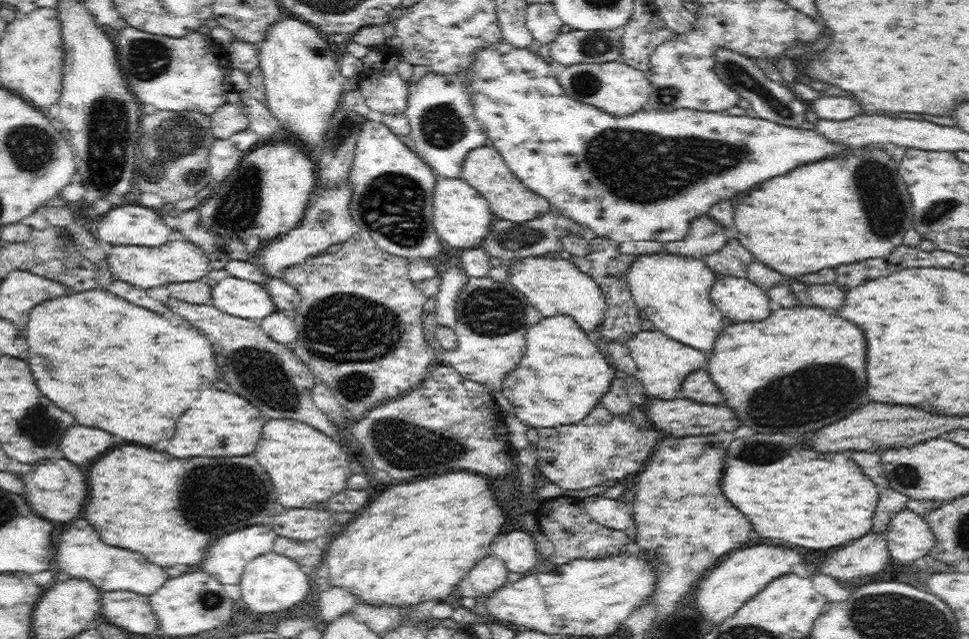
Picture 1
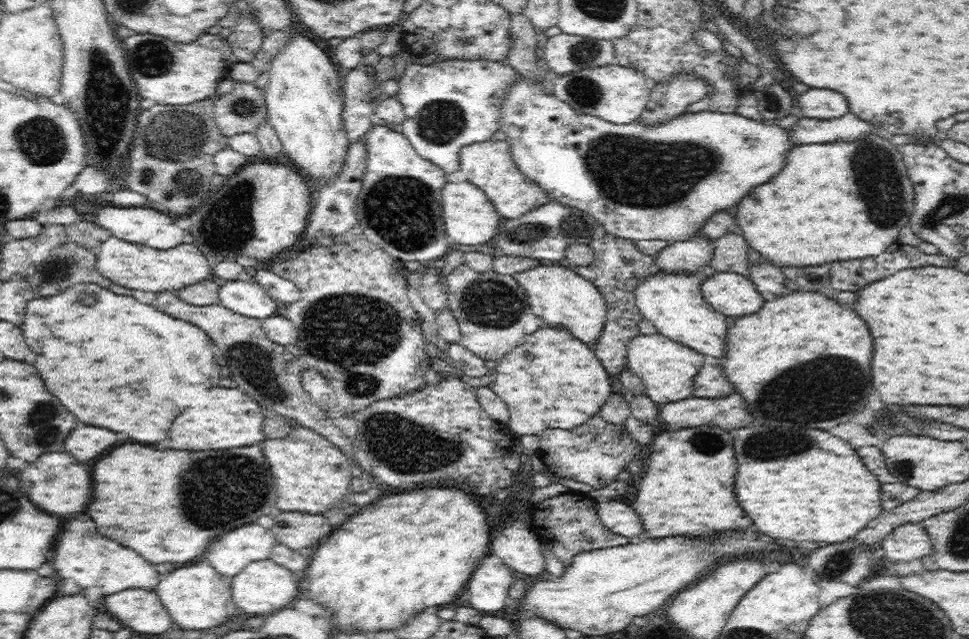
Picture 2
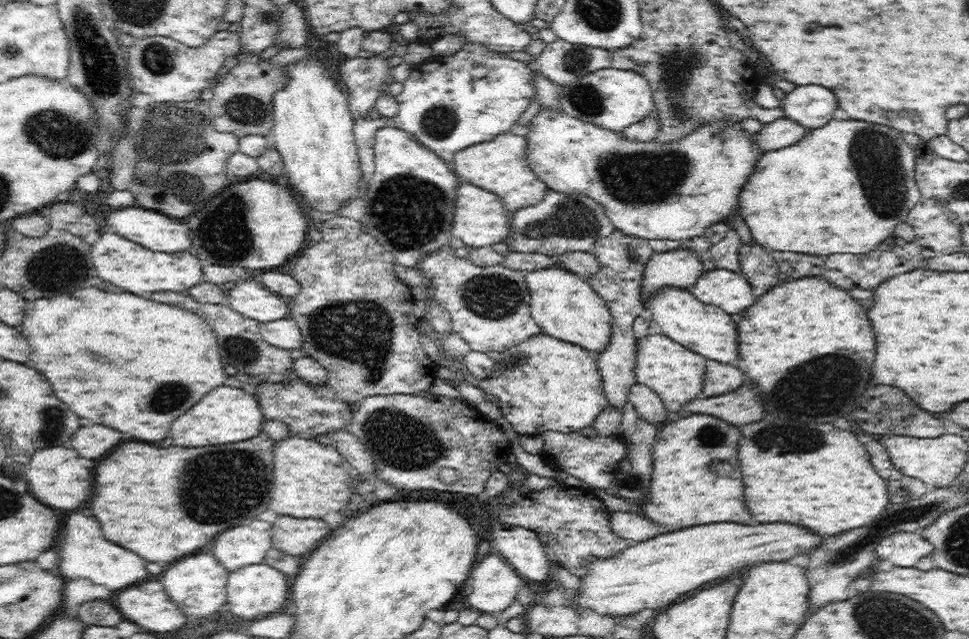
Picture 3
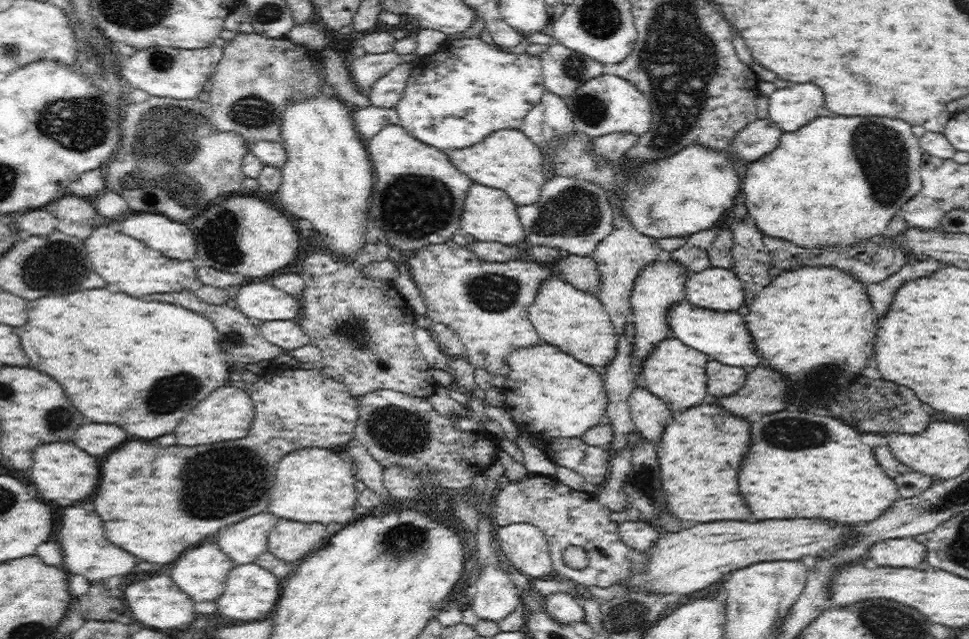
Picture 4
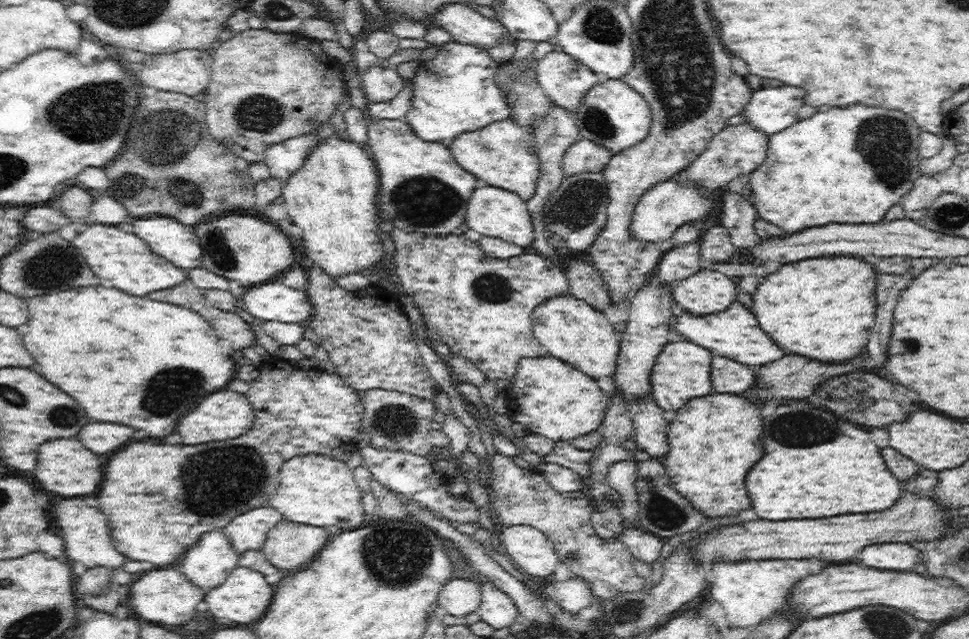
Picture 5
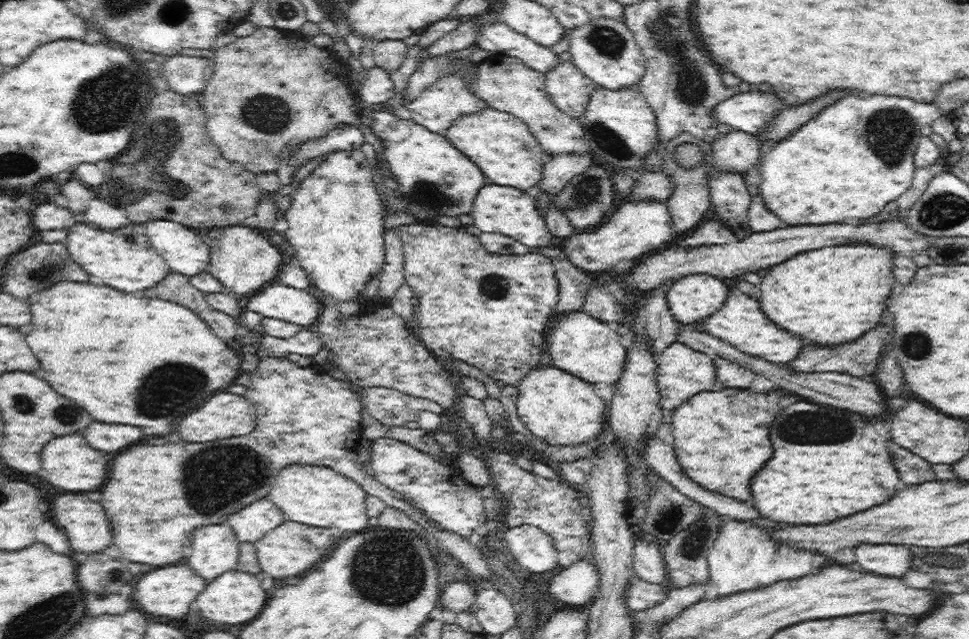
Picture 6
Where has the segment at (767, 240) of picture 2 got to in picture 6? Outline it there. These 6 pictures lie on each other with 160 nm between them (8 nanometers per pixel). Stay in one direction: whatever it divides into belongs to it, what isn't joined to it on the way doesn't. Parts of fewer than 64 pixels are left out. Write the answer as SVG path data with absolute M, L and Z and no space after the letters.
M848 94L842 97L842 100L836 101L833 105L826 106L820 113L812 117L805 125L802 125L798 130L790 133L785 139L778 141L768 154L762 158L761 174L762 180L759 185L759 194L764 199L764 204L778 219L784 220L789 225L796 226L802 224L828 224L828 222L842 222L852 218L864 220L870 216L876 216L884 210L884 206L892 200L896 200L898 196L902 196L912 186L912 179L915 168L915 150L921 138L921 132L928 128L931 122L943 115L942 109L936 103L916 102L911 98L898 98L898 96L858 96L858 94Z

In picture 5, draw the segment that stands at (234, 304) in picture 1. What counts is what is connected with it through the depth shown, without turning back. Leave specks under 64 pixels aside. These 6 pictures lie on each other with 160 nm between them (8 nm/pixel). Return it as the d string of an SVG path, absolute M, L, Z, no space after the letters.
M268 282L264 286L249 288L243 295L244 306L245 311L255 318L300 323L312 317L312 303L303 290L296 290L282 282Z

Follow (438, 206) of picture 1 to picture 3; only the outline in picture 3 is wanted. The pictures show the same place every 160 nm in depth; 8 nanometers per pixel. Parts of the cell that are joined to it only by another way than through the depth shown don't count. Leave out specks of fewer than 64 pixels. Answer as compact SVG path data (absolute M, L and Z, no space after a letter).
M469 181L463 182L458 185L456 189L456 202L453 218L453 225L451 230L452 238L460 238L464 244L467 244L467 248L472 247L491 247L492 244L498 244L498 242L506 242L509 238L512 212L510 212L504 201L490 190L484 190Z

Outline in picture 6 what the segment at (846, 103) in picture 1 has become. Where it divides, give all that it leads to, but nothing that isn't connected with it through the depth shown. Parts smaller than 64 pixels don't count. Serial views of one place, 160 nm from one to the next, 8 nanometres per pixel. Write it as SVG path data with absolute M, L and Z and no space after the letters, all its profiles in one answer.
M749 91L720 102L712 115L718 122L754 135L770 126L785 105L774 93Z

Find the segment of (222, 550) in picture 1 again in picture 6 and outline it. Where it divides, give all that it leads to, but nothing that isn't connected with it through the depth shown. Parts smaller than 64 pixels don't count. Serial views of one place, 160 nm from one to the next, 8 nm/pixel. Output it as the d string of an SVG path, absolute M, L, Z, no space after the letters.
M260 498L243 510L230 514L226 521L240 543L259 542L268 532L286 521L280 508L268 498Z

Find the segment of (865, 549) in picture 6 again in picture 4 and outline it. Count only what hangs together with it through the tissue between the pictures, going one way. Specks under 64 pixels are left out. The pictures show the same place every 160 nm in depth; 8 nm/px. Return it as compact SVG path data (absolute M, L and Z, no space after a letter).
M907 537L876 542L866 556L872 556L872 560L880 566L914 569L926 559L926 552L924 544Z

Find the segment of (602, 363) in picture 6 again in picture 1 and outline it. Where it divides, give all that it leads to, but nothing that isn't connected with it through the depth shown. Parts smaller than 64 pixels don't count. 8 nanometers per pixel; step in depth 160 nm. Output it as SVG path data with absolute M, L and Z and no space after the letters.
M531 256L509 264L509 283L525 294L543 317L566 314L576 319L585 333L592 334L604 320L608 304L605 294L595 280L580 271L570 260L553 256Z

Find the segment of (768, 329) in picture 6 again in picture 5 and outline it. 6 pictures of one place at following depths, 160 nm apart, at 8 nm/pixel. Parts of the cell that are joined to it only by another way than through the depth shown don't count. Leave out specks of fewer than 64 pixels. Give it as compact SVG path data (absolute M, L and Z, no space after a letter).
M736 301L732 302L726 310L707 315L695 315L682 311L682 314L676 317L673 329L683 334L683 338L687 338L688 341L704 346L708 350L714 350L718 355L722 354L746 366L765 365L782 358L784 350L772 342L772 338L758 326L756 320L750 309Z

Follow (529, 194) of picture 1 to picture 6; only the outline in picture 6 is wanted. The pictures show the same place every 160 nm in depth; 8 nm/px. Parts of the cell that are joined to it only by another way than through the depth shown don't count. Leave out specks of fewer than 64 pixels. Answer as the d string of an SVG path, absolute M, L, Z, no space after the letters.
M489 106L480 112L460 116L443 135L494 184L534 192L542 178L546 164L542 147L527 124L513 114Z

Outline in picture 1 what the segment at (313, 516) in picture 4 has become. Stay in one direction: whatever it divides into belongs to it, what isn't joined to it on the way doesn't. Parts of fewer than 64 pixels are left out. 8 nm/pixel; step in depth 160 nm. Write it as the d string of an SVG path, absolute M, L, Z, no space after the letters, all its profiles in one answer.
M289 418L266 421L254 456L272 478L282 510L325 504L331 496L347 488L351 475L351 462L340 441L309 424Z

